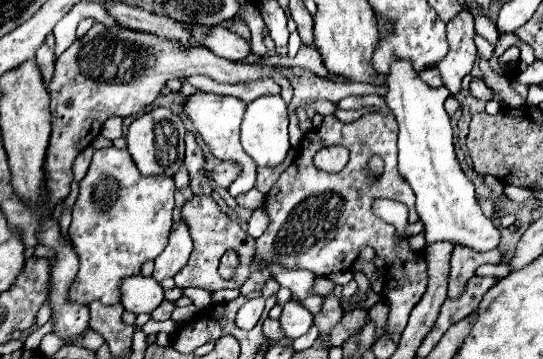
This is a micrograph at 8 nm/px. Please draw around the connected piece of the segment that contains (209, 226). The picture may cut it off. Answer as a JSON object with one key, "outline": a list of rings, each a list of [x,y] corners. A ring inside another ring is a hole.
{"outline":[[[194,196],[180,208],[180,214],[182,214],[184,224],[188,224],[188,230],[190,230],[190,236],[194,242],[194,250],[190,254],[188,264],[176,274],[176,278],[174,278],[176,286],[188,288],[188,286],[196,286],[196,282],[208,282],[208,286],[198,286],[198,288],[206,288],[210,292],[216,292],[222,288],[230,288],[230,290],[240,288],[250,276],[248,260],[252,260],[252,256],[254,256],[254,238],[248,232],[244,232],[234,218],[224,214],[212,196]],[[226,250],[236,250],[240,254],[240,268],[232,280],[224,280],[218,274],[218,262]]]}

